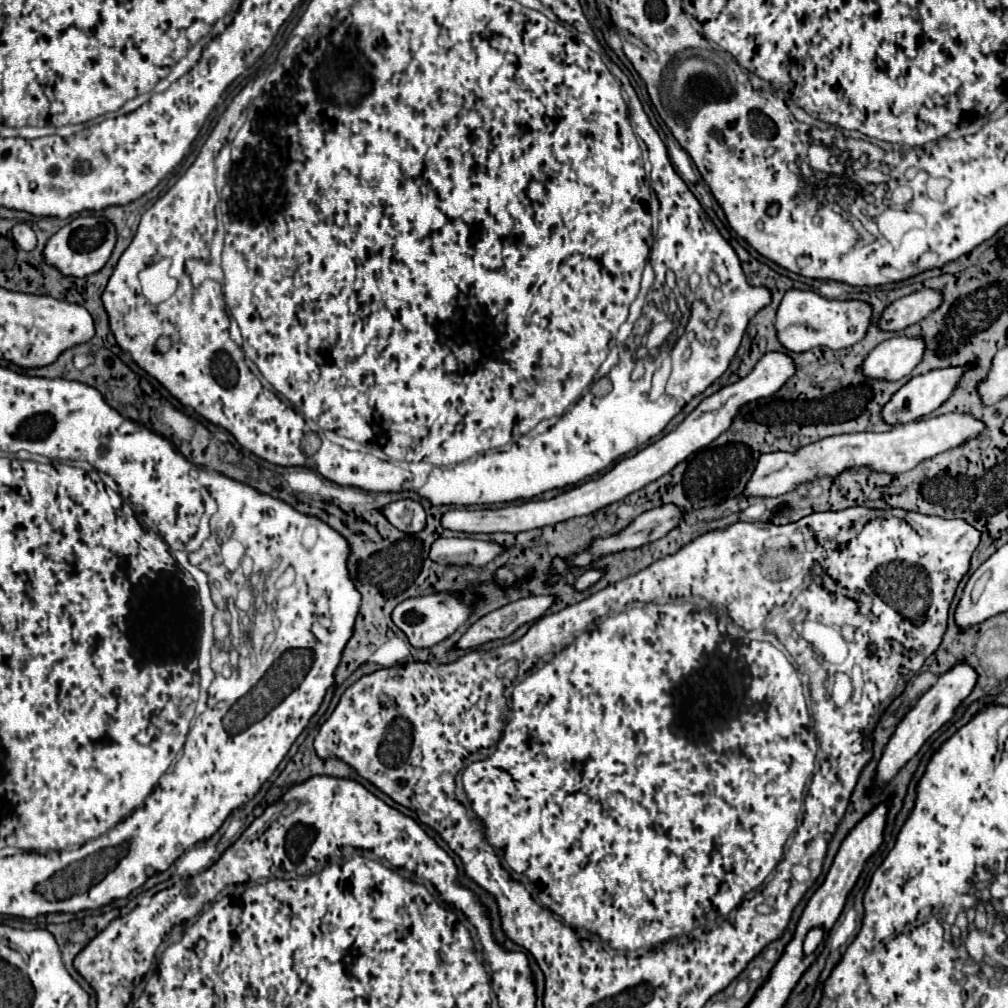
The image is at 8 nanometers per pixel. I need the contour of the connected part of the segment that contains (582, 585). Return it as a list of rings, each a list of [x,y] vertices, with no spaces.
[[[588,568],[582,576],[576,578],[576,590],[586,590],[586,588],[590,588],[594,582],[600,580],[602,574],[604,574],[602,570],[592,570],[592,568]]]

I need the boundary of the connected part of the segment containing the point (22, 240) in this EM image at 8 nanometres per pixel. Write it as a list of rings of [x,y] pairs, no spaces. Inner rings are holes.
[[[14,224],[12,226],[12,236],[14,236],[14,242],[18,244],[18,248],[34,250],[36,234],[34,234],[34,230],[28,224]]]

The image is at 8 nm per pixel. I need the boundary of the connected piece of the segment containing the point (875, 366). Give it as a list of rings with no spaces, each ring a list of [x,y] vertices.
[[[894,336],[878,344],[862,362],[862,376],[868,380],[900,380],[908,376],[924,354],[922,338]]]

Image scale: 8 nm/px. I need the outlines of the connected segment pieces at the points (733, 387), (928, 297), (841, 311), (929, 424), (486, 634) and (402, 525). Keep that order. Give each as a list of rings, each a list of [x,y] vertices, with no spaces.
[[[768,352],[764,354],[764,358],[756,364],[756,368],[746,376],[740,378],[738,382],[724,386],[722,390],[714,392],[712,396],[708,396],[706,400],[702,400],[698,404],[696,410],[692,410],[684,422],[680,426],[676,426],[670,434],[666,434],[664,438],[656,440],[654,444],[646,446],[644,450],[636,452],[630,458],[620,460],[610,472],[602,474],[600,478],[588,480],[580,486],[570,488],[568,492],[562,492],[560,496],[552,498],[552,500],[530,500],[524,504],[510,504],[504,508],[482,508],[482,510],[448,510],[442,518],[440,524],[448,530],[454,532],[464,532],[464,534],[492,534],[492,532],[522,532],[522,530],[532,530],[532,528],[542,528],[548,524],[556,524],[556,522],[564,522],[576,516],[584,516],[584,514],[592,514],[608,504],[614,504],[618,500],[622,500],[624,496],[644,488],[648,482],[654,482],[656,478],[668,474],[676,464],[680,464],[682,460],[686,460],[690,454],[702,450],[704,446],[708,446],[710,442],[714,442],[722,432],[726,432],[734,420],[734,416],[738,414],[738,410],[748,404],[754,402],[758,398],[766,398],[772,396],[780,386],[784,386],[784,382],[788,378],[792,378],[792,370],[796,370],[792,366],[792,360],[782,354],[782,352]]]
[[[924,288],[886,306],[878,324],[886,332],[900,332],[906,326],[926,318],[936,306],[940,306],[940,294],[936,294],[936,290]]]
[[[788,290],[778,306],[774,328],[778,342],[788,352],[808,352],[816,346],[840,350],[858,342],[870,324],[872,308],[860,300],[828,300],[810,290]]]
[[[944,414],[930,420],[916,420],[902,426],[894,426],[888,432],[874,434],[874,432],[858,432],[858,434],[840,434],[818,440],[814,444],[802,446],[794,452],[770,452],[762,454],[756,462],[756,468],[750,480],[744,486],[744,496],[782,496],[800,484],[824,478],[824,476],[838,476],[844,470],[860,470],[870,468],[876,472],[890,472],[900,474],[912,470],[922,460],[928,460],[948,448],[956,448],[972,438],[976,438],[984,430],[982,422],[976,422],[970,414]]]
[[[528,596],[516,602],[510,602],[486,616],[482,616],[478,622],[474,622],[468,632],[456,642],[454,648],[470,650],[474,646],[480,646],[484,642],[506,638],[510,636],[518,626],[526,622],[538,620],[554,602],[554,596]]]
[[[398,500],[390,502],[382,508],[386,520],[406,534],[416,534],[426,526],[426,512],[414,500]]]

